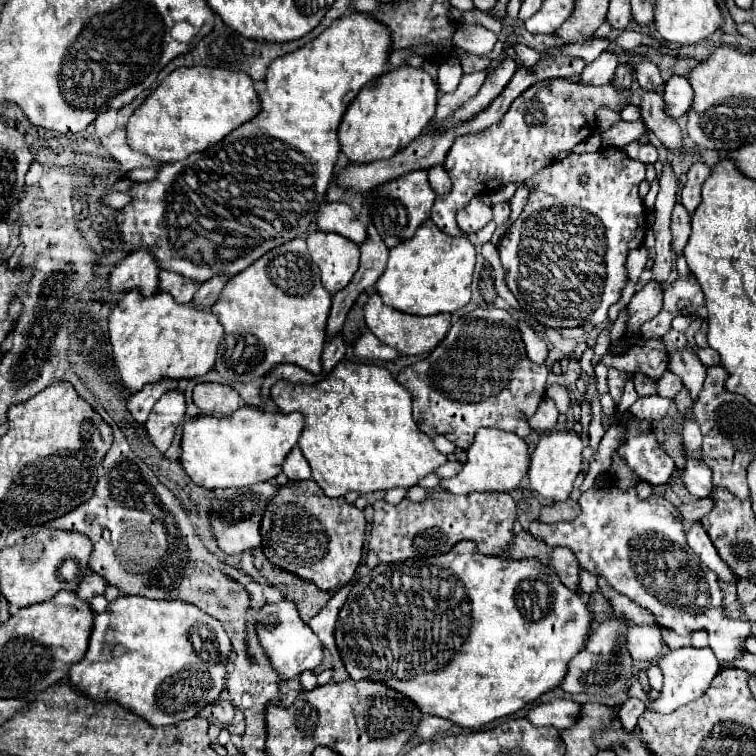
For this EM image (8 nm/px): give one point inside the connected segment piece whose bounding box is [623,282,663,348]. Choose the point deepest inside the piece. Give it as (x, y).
(644, 305)

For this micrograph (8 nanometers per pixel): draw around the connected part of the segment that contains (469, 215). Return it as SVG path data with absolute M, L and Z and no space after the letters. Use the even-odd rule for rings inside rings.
M475 196L465 208L457 210L457 224L465 234L475 234L489 222L491 222L491 206L487 206L479 196Z

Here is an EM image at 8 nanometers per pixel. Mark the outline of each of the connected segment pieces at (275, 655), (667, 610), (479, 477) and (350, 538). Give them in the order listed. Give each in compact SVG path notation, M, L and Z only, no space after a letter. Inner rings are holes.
M281 600L275 604L263 604L255 616L255 632L259 644L269 658L273 670L281 680L289 680L299 676L305 670L315 670L323 656L323 646L313 630L299 618L299 612L293 602Z
M609 480L607 486L593 484L585 494L581 494L579 506L581 514L575 520L557 524L543 524L535 520L529 524L529 534L535 540L545 542L547 546L569 548L579 560L581 570L587 570L595 576L603 576L609 586L615 588L619 594L625 594L641 608L647 608L655 616L655 622L659 626L675 630L677 634L705 630L709 634L709 646L719 662L731 664L741 658L743 642L747 640L747 636L751 636L751 626L747 620L735 620L723 612L723 592L719 588L717 576L687 546L685 530L681 518L677 516L679 512L665 496L653 494L643 500L637 496L635 488L619 490L615 482Z
M481 428L475 434L473 446L467 450L467 462L463 470L453 478L443 478L441 488L451 494L471 494L471 492L511 492L519 488L523 476L527 474L527 444L517 434L495 430L495 428Z
M313 478L305 482L291 482L291 486L281 486L277 490L277 496L269 500L269 508L261 518L261 550L277 568L291 572L301 580L313 582L323 592L335 592L353 578L361 562L365 524L365 516L359 508L355 508L355 504L349 504L345 498L327 498Z

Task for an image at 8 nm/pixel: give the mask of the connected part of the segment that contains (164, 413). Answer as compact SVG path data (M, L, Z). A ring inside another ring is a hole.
M167 392L163 394L157 404L153 406L147 422L145 422L145 430L147 436L151 440L151 444L159 450L165 452L175 436L175 428L183 422L185 418L185 398L183 392Z

